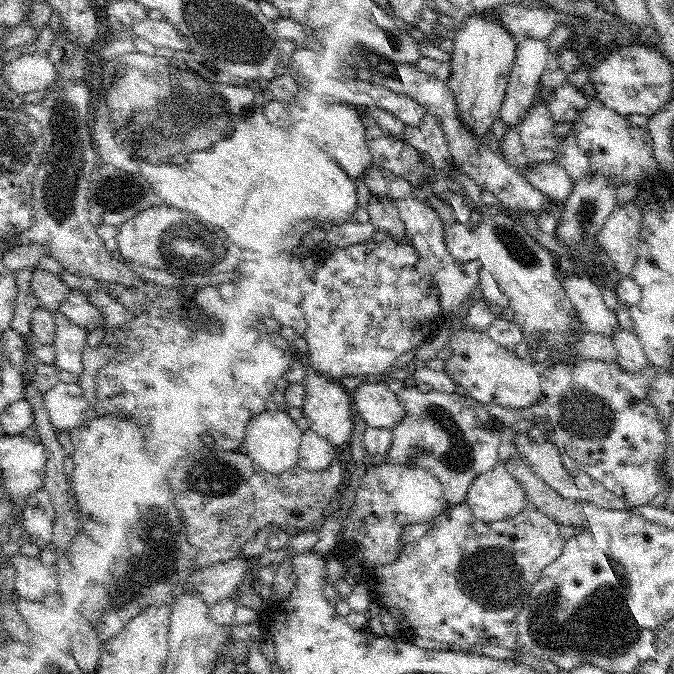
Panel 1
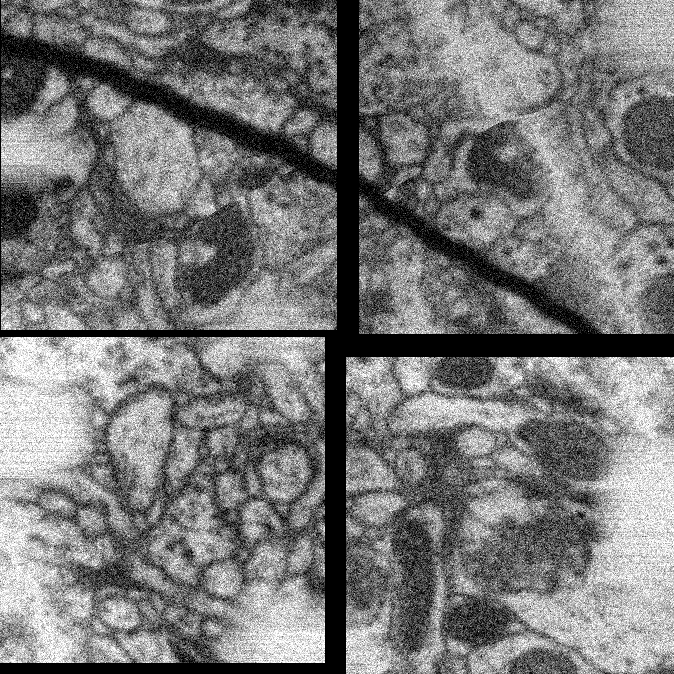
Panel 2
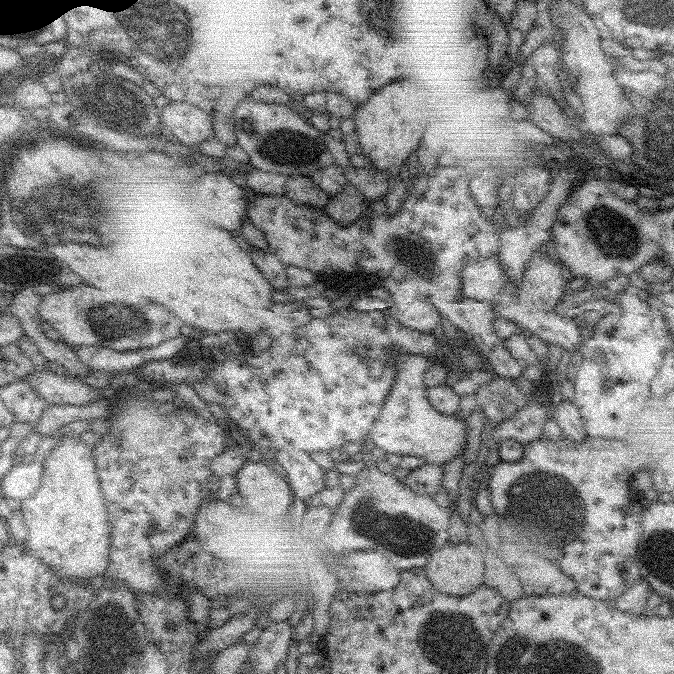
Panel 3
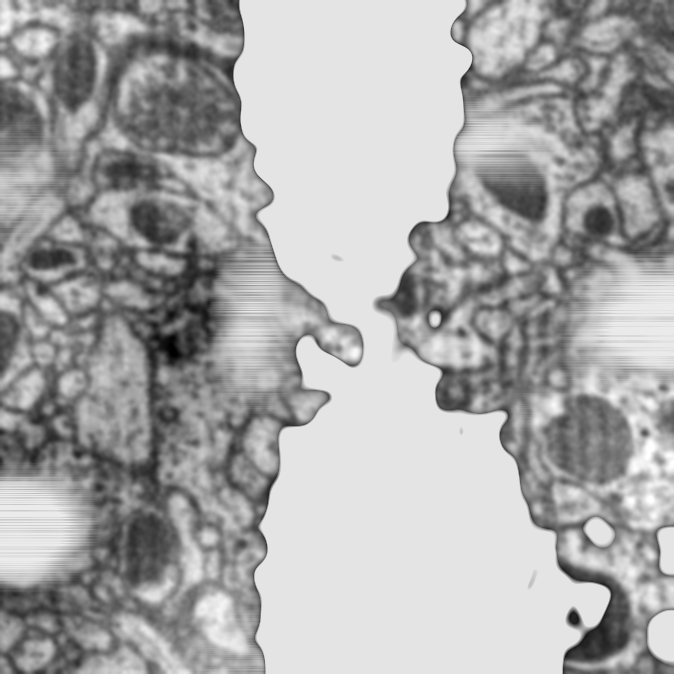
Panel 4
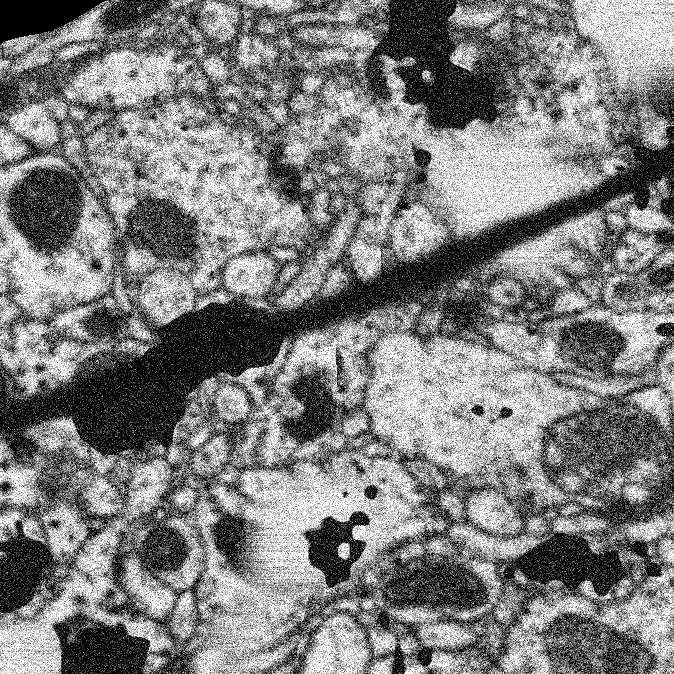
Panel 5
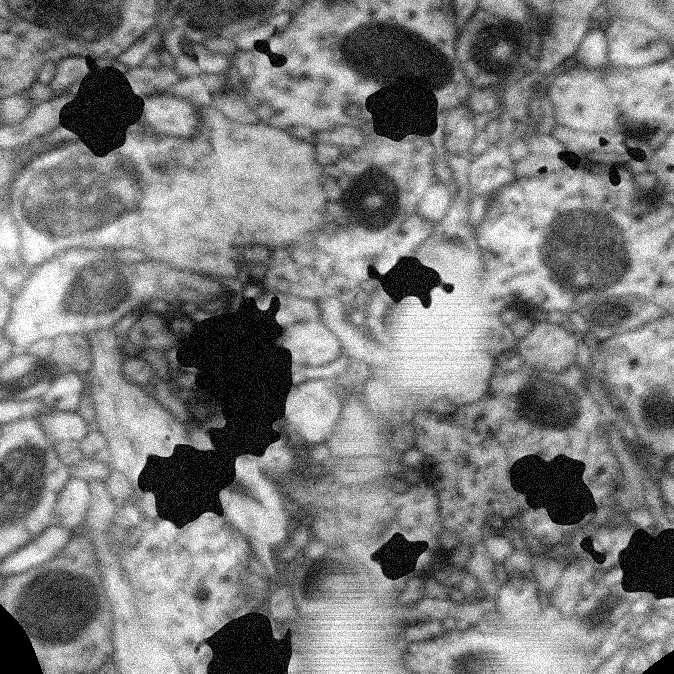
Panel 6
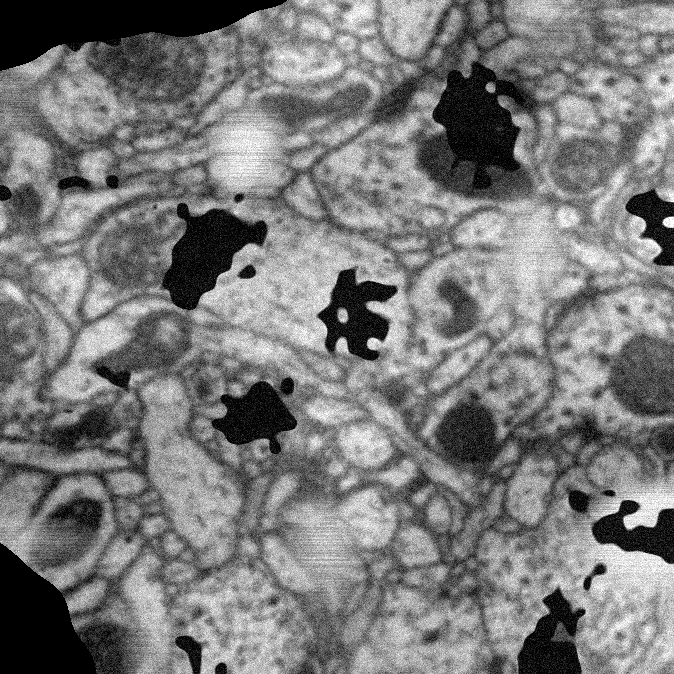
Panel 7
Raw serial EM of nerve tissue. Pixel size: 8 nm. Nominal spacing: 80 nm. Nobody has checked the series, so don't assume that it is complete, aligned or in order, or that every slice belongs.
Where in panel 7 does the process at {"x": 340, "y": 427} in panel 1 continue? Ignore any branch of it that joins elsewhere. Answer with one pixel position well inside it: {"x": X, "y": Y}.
{"x": 364, "y": 445}

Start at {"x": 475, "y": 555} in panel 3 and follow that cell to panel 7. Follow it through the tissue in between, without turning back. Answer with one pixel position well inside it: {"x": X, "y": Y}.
{"x": 618, "y": 470}

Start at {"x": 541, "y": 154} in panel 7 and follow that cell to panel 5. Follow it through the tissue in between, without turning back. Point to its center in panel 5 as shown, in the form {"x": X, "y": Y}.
{"x": 182, "y": 619}

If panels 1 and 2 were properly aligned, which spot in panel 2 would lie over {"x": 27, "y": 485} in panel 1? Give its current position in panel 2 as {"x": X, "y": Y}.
{"x": 69, "y": 190}

